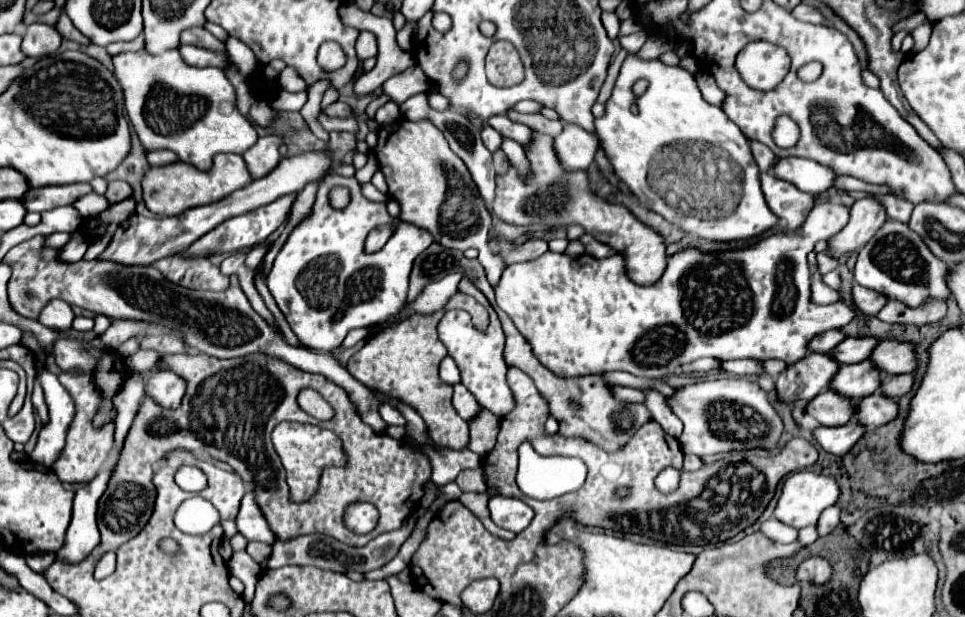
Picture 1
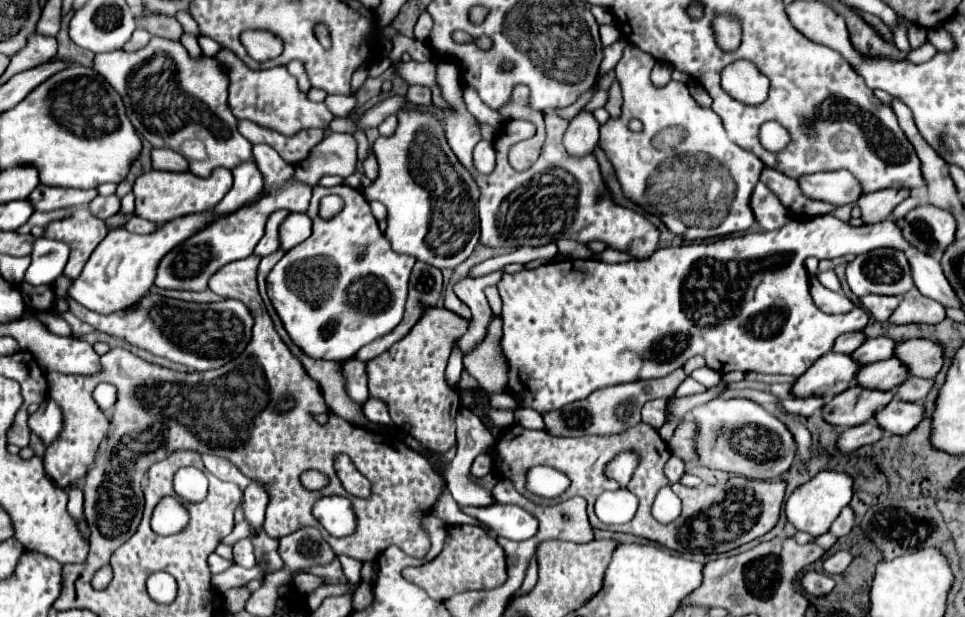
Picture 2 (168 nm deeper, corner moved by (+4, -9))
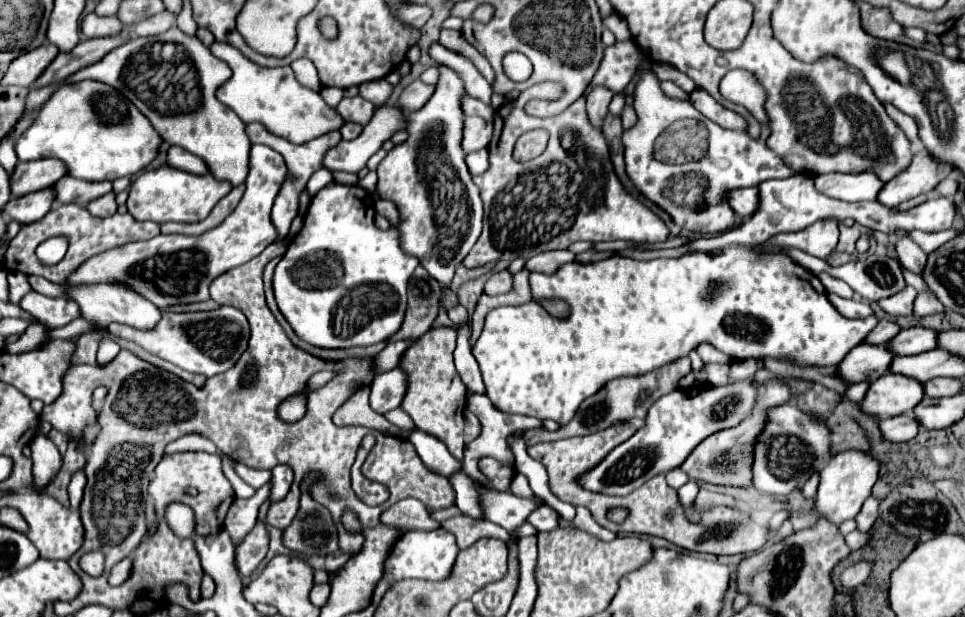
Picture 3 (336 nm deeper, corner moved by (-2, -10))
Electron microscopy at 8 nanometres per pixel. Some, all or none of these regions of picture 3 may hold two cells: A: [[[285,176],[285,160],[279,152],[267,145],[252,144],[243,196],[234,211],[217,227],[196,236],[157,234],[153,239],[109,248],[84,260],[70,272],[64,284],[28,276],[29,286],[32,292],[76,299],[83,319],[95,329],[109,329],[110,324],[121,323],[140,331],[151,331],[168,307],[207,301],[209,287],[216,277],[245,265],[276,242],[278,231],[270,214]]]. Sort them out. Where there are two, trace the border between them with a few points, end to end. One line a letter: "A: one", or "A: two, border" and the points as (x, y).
A: two, border (64, 285), (79, 286), (95, 283), (126, 285), (141, 297), (146, 298), (161, 312)

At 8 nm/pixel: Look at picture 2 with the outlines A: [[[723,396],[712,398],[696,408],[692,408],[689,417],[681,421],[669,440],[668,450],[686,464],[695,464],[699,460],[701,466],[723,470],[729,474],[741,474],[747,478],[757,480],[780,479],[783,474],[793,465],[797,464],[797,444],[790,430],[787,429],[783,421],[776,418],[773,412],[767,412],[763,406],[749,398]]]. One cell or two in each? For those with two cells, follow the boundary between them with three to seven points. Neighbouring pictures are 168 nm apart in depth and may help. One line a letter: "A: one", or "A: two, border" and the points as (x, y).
A: two, border (688, 417), (695, 423), (695, 432), (692, 440), (697, 460)

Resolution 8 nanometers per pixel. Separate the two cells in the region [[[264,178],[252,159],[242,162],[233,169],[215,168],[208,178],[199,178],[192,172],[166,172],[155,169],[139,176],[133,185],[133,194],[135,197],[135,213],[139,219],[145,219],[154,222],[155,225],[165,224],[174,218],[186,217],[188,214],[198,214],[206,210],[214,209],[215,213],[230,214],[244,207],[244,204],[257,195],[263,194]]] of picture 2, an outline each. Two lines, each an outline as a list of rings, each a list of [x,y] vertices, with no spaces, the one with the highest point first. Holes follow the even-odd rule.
[[[252,159],[242,162],[232,169],[233,186],[214,209],[215,213],[230,214],[244,207],[244,204],[257,195],[263,194],[264,178]]]
[[[215,168],[208,178],[199,178],[192,172],[166,172],[155,169],[139,176],[133,185],[135,213],[139,219],[165,224],[174,218],[186,217],[215,209],[223,197],[231,190],[234,178],[232,169]]]

